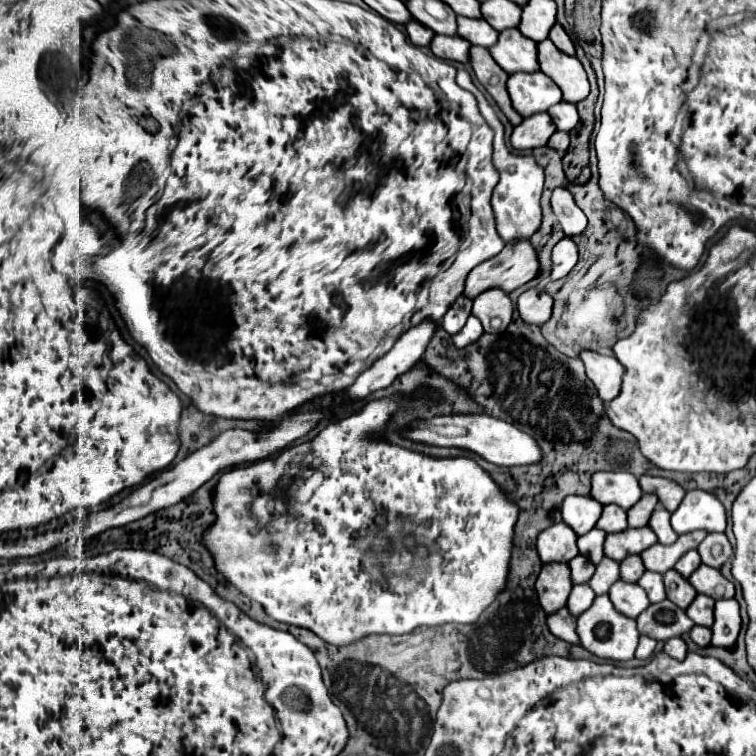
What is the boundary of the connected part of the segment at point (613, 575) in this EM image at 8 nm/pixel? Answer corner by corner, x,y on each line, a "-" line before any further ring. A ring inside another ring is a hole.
604,557
598,565
596,565
596,573
592,575
592,579
588,581
590,587
594,589
596,595
604,595
608,593
608,589
620,579
620,563
612,561
610,557

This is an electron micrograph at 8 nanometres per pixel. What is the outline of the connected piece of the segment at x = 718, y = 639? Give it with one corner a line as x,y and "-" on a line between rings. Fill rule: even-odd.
720,599
714,609
714,625
712,625
712,645
716,647
732,647
740,633
740,607
736,599

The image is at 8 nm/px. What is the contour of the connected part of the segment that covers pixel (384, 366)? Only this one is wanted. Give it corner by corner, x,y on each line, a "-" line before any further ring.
422,321
420,325
410,327
384,357
380,357
356,379
352,387
346,389
346,395
362,399
372,391
388,387
400,373
408,371
424,355
436,327
438,323
434,321

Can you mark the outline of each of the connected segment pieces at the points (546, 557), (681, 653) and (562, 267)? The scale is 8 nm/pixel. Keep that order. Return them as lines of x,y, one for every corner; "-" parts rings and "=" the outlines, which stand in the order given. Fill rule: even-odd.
556,523
544,529
538,535
538,543
536,543
542,563
552,563
552,561
568,563
570,559
574,559
578,555
576,539
578,535
566,523
=
676,637
676,639
670,639
670,641
666,641
666,645
664,645
664,651
666,651
670,657
674,657
674,659
678,659
678,661
684,661
684,659
686,659
686,653
688,653
688,647
686,647
686,641
684,641
684,639
=
564,237
552,251
552,273
550,279
566,277
578,261
578,247
570,237

